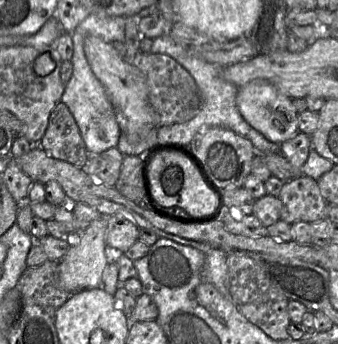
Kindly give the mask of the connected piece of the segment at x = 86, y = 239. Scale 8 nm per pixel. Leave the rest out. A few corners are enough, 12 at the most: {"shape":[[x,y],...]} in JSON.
{"shape":[[101,215],[59,261],[59,288],[101,288],[108,264]]}

